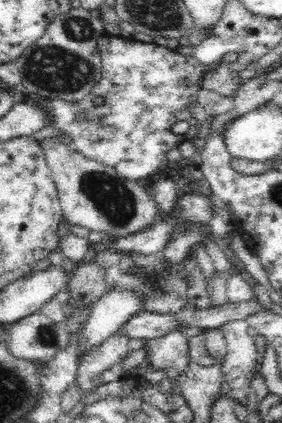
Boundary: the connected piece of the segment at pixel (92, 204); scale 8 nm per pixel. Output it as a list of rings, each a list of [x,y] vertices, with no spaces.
[[[56,138],[41,139],[39,146],[45,153],[45,160],[59,192],[63,218],[69,224],[84,227],[90,233],[103,232],[116,238],[144,231],[158,220],[156,203],[136,181],[128,181],[114,168],[88,159]]]

